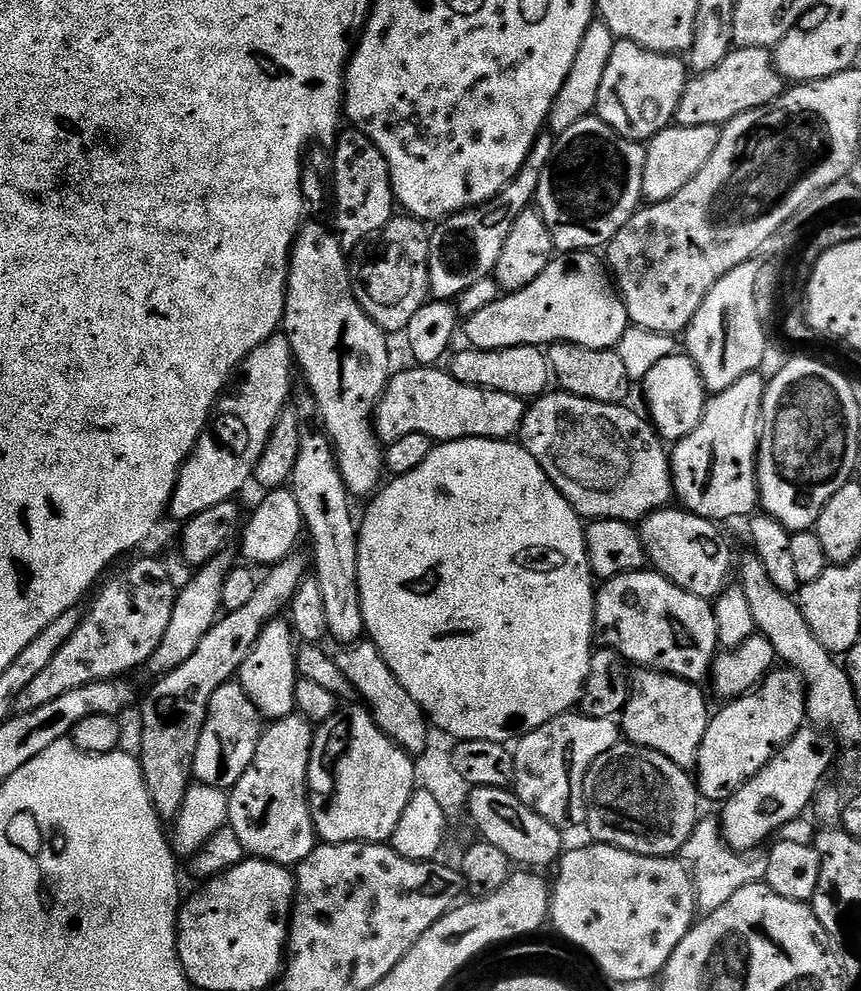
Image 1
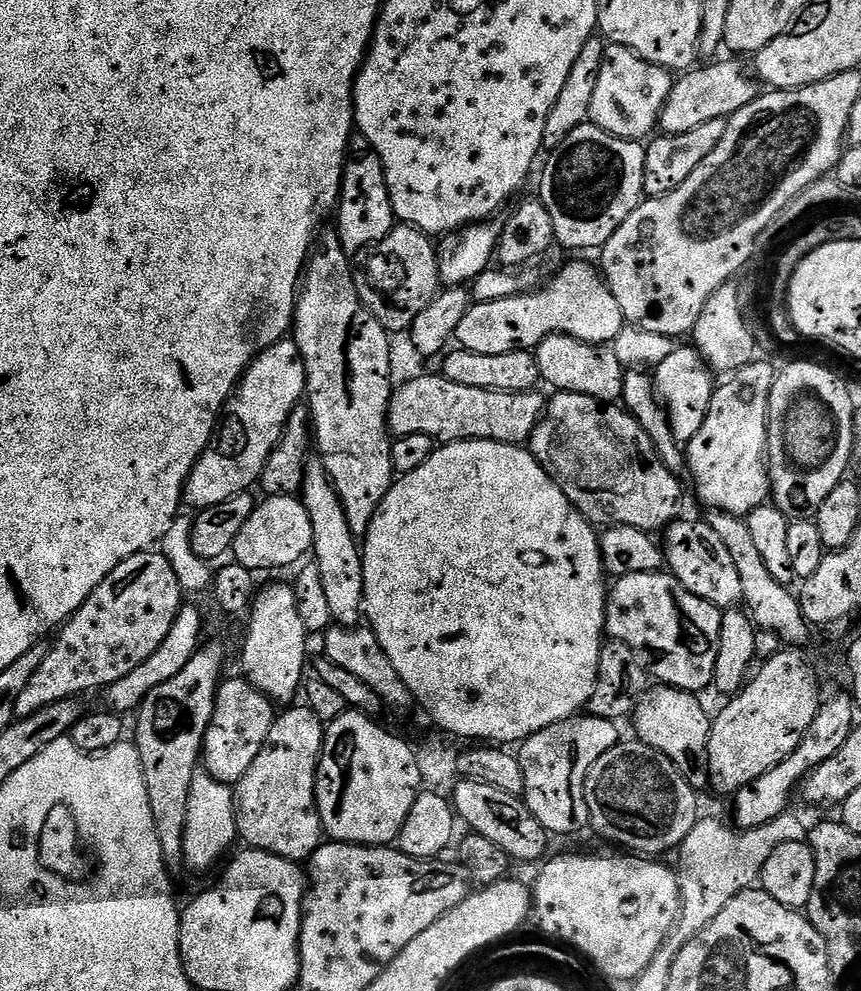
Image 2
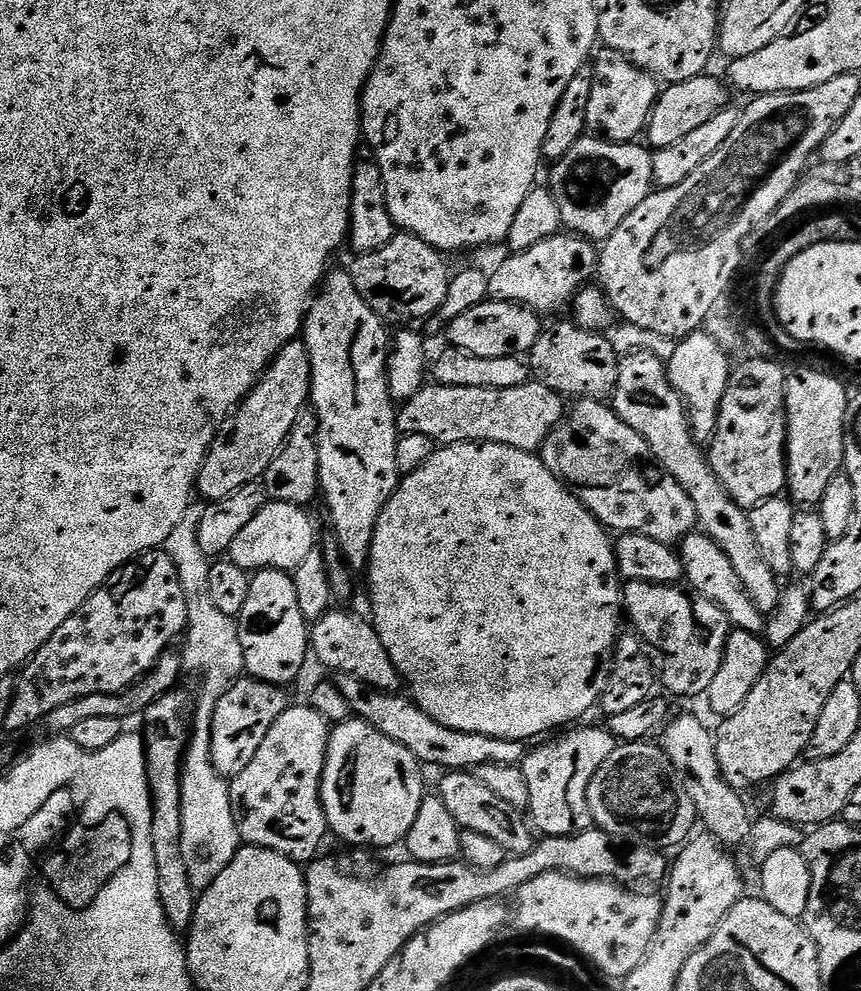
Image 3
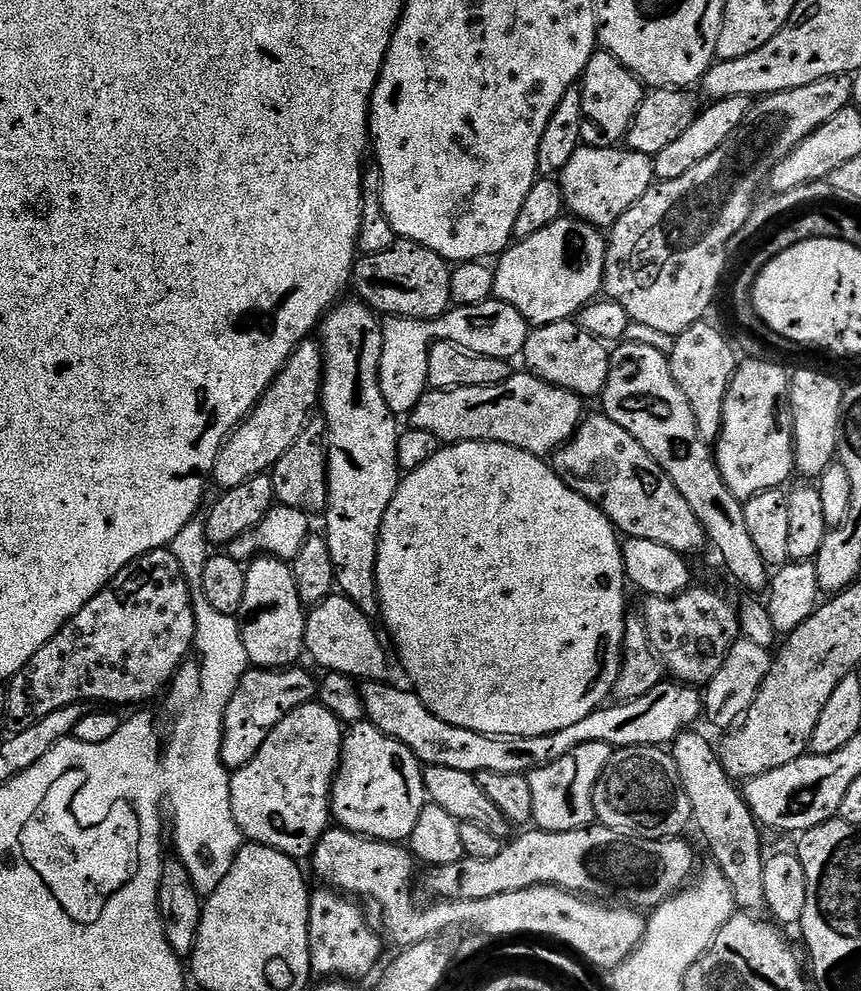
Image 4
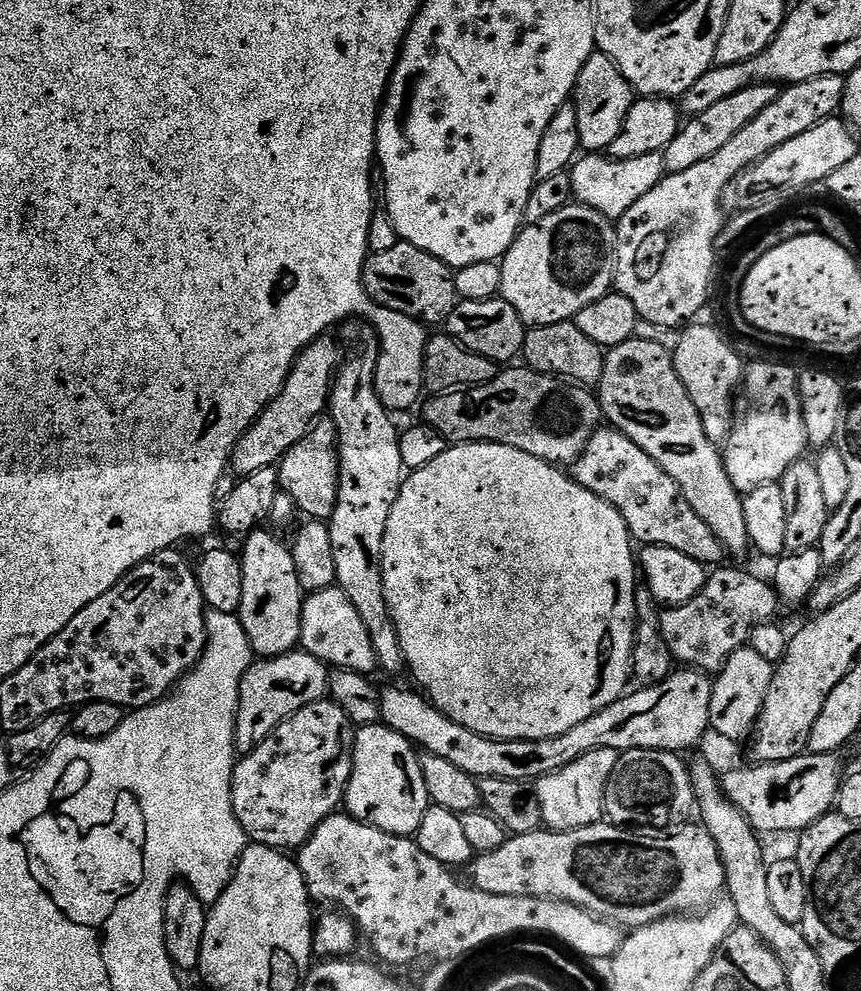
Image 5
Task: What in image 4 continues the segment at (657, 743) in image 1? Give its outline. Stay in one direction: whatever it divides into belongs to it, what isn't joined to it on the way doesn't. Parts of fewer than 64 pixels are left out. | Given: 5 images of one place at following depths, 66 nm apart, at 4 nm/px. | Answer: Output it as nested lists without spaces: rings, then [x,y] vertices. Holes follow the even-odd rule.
[[[685,730],[676,737],[670,748],[674,762],[678,766],[678,774],[682,778],[682,786],[686,786],[686,794],[690,798],[692,807],[692,819],[694,828],[704,835],[708,848],[712,851],[711,859],[720,867],[722,874],[726,874],[726,882],[730,882],[732,898],[736,902],[737,909],[748,914],[756,914],[764,908],[766,889],[762,874],[764,873],[764,861],[766,851],[760,841],[761,829],[752,816],[750,806],[744,800],[744,793],[724,772],[720,761],[720,753],[704,736],[699,736],[696,730]]]

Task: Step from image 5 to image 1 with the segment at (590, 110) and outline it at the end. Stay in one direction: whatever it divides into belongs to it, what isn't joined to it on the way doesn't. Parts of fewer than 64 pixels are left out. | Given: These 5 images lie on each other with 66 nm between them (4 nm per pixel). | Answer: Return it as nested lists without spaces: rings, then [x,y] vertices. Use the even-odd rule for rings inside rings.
[[[617,40],[602,86],[598,86],[595,115],[628,140],[647,142],[675,121],[678,102],[690,79],[690,69],[679,55],[646,50],[629,40]]]

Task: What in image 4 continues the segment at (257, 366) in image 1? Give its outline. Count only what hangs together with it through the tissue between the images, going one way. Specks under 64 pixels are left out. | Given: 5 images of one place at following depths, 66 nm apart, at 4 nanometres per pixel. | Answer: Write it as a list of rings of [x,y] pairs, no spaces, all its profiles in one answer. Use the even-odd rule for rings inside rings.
[[[312,338],[303,340],[251,414],[224,441],[216,464],[212,467],[211,479],[227,490],[242,486],[242,482],[250,482],[250,478],[255,476],[265,475],[275,466],[278,458],[282,458],[282,454],[294,446],[298,434],[302,434],[312,419],[320,404],[323,386],[324,354],[321,345]]]

